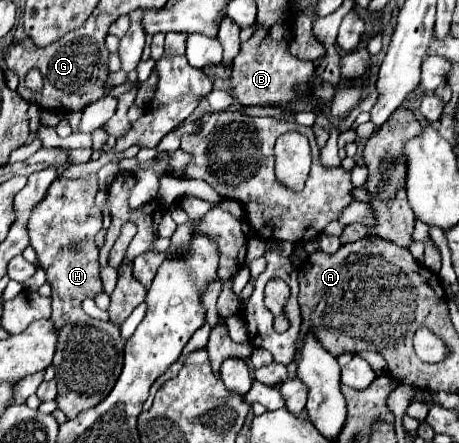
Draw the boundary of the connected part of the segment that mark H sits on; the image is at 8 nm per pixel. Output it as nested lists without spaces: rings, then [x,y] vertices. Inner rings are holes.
[[[96,175],[82,179],[60,177],[50,185],[48,195],[28,221],[30,245],[36,251],[38,265],[46,271],[46,279],[52,285],[52,321],[60,329],[60,343],[52,361],[58,383],[56,403],[68,419],[98,405],[114,387],[124,363],[120,329],[114,323],[88,317],[80,307],[86,297],[96,297],[103,291],[98,247],[94,243],[96,233],[102,229],[102,213],[94,205],[96,191]]]

